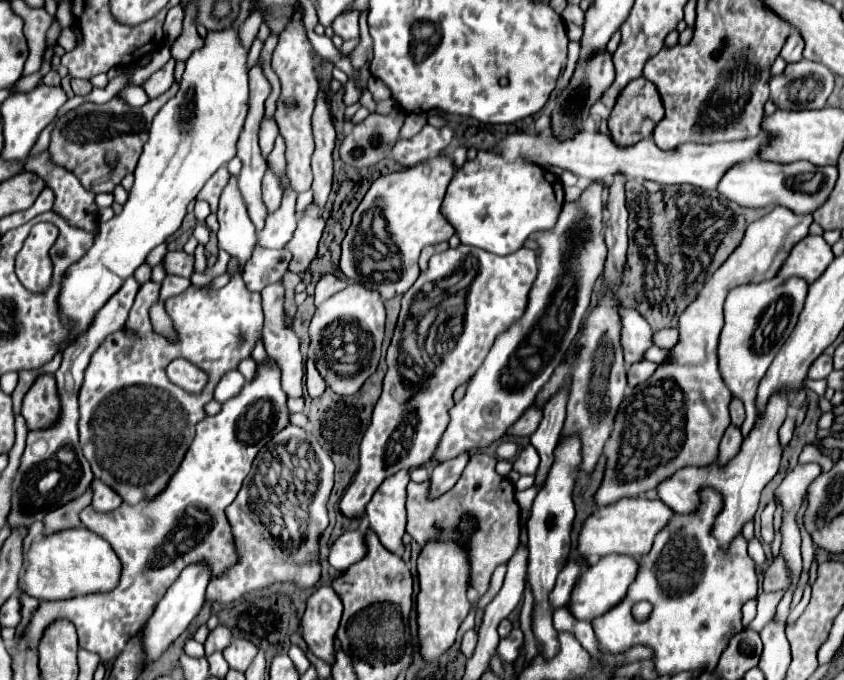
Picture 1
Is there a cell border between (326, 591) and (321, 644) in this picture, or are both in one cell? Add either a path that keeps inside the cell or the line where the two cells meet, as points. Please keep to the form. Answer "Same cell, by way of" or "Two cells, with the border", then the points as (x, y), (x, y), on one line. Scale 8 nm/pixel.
Same cell, by way of (316, 606)

